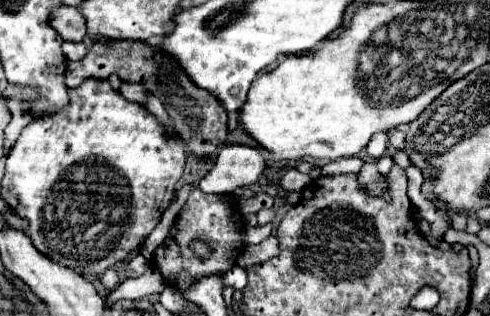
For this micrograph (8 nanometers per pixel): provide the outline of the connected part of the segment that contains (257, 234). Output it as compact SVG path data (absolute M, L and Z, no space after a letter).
M264 224L264 226L254 226L254 228L244 228L242 238L246 244L260 244L262 240L266 240L272 234L272 224Z

